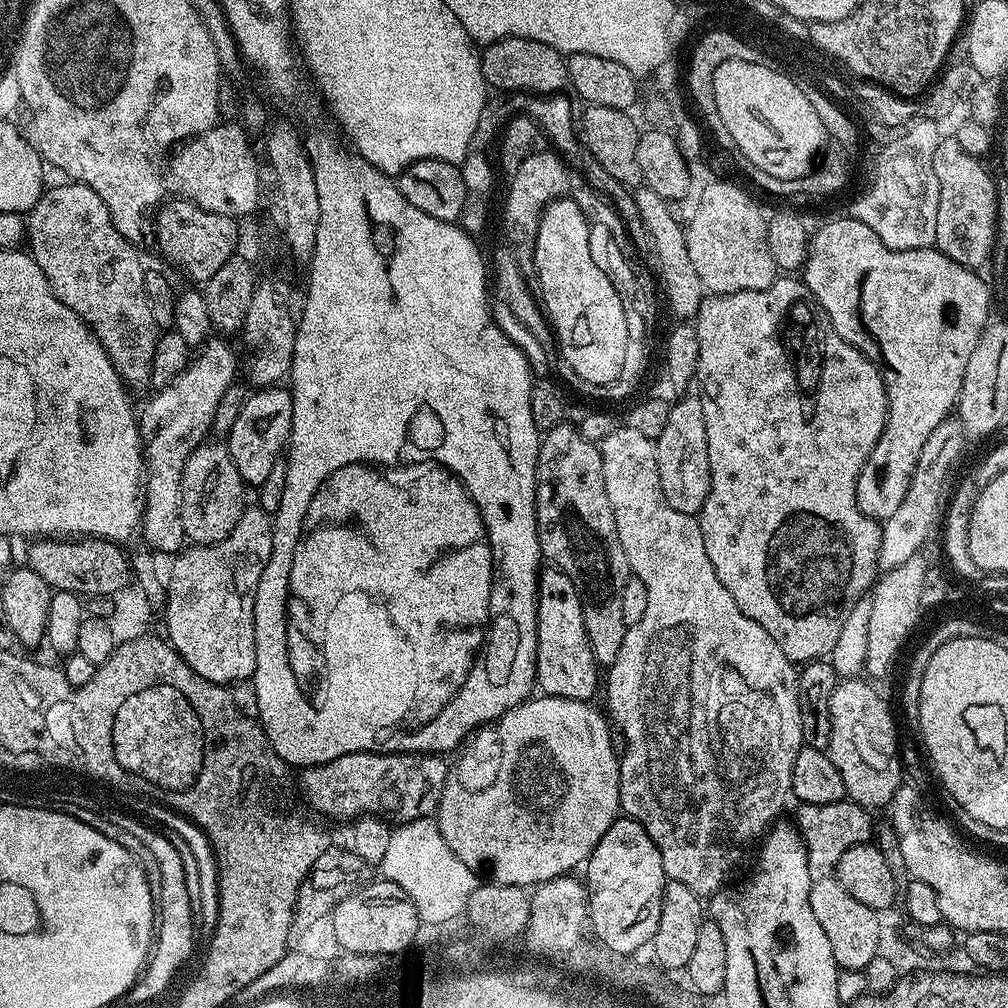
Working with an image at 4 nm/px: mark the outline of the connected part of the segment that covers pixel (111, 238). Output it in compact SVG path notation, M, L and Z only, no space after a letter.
M65 182L57 188L49 187L26 216L26 248L46 274L54 294L78 318L88 323L98 342L104 347L116 371L133 389L147 385L152 379L152 359L158 327L147 302L143 285L145 265L140 265L137 245L129 242L112 224L112 215L102 198L92 188Z

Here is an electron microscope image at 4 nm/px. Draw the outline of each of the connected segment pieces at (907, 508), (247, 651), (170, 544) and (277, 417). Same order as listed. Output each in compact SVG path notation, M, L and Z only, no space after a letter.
M949 418L943 420L938 426L938 430L934 430L934 434L930 434L930 438L926 438L926 446L922 446L922 454L918 454L918 466L914 470L914 474L910 478L910 490L906 490L906 498L902 498L902 506L898 506L898 511L890 514L890 518L883 521L880 530L880 562L879 567L887 570L894 566L902 566L902 562L906 562L906 558L917 555L923 546L923 540L928 538L936 520L941 514L940 504L944 502L946 487L944 483L948 480L948 471L952 468L952 463L956 460L956 455L960 452L960 443L966 440L966 433L960 426L959 419Z
M258 506L245 507L238 526L225 540L216 544L188 546L175 557L172 569L166 574L167 603L162 612L168 619L166 639L180 657L202 678L212 683L235 686L251 681L256 669L256 643L254 642L254 598L262 570L274 547L274 520Z
M205 339L199 345L200 352L189 359L188 364L165 388L155 393L156 397L148 404L148 409L138 416L140 438L144 450L144 466L146 479L142 484L144 502L144 523L142 537L149 549L176 554L185 547L186 537L180 513L180 487L182 486L182 470L188 455L198 445L205 443L213 427L215 411L222 401L227 387L237 379L238 356L232 353L227 339Z
M284 386L261 387L253 391L245 400L233 428L226 435L228 453L245 485L258 486L266 482L270 470L274 470L274 462L282 459L282 453L288 447L288 435L292 433L292 393L287 387L282 387Z

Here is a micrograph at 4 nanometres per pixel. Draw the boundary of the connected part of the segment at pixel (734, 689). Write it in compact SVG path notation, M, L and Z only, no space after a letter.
M617 426L599 442L598 447L602 454L602 474L606 478L606 498L610 498L610 510L614 510L614 526L618 526L618 542L622 542L622 550L626 550L626 562L631 575L642 580L647 595L642 620L636 625L625 627L622 650L618 650L614 662L606 668L608 708L612 711L614 724L616 719L615 727L618 732L620 727L620 732L624 735L625 744L620 756L620 811L627 819L638 822L646 834L650 834L654 846L658 846L658 854L662 854L664 875L668 880L690 886L690 890L694 890L698 897L711 898L731 881L728 879L744 860L744 851L752 847L755 849L763 841L768 829L777 823L779 816L776 815L792 796L794 758L798 758L801 748L805 747L802 714L798 714L796 693L798 668L786 658L786 654L782 654L782 650L778 650L778 642L774 642L774 638L770 638L770 634L766 634L766 630L762 630L754 618L746 618L746 614L738 610L738 602L734 602L726 586L718 582L718 574L714 574L714 566L710 566L710 558L706 558L699 519L695 515L674 509L666 502L662 486L659 485L655 443L650 438L643 437L636 428Z

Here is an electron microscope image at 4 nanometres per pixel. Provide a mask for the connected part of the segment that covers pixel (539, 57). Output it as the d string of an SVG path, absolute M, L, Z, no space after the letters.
M508 37L487 45L480 57L485 83L493 89L526 90L525 92L532 94L553 95L569 87L569 70L565 55L544 42Z

